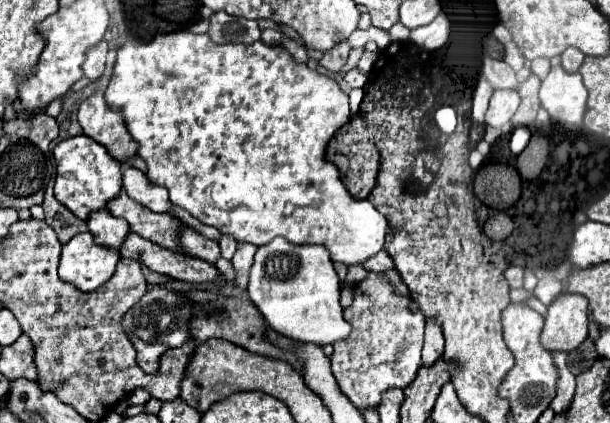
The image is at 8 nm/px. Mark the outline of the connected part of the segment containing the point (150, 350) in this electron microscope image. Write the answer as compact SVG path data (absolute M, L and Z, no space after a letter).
M130 331L128 335L130 335L132 345L134 345L136 353L138 353L138 355L136 355L138 367L140 367L144 373L148 373L148 375L156 373L158 367L160 367L160 357L168 351L168 347L164 347L162 343L146 343L146 341L142 341L138 335L134 335L132 331Z

